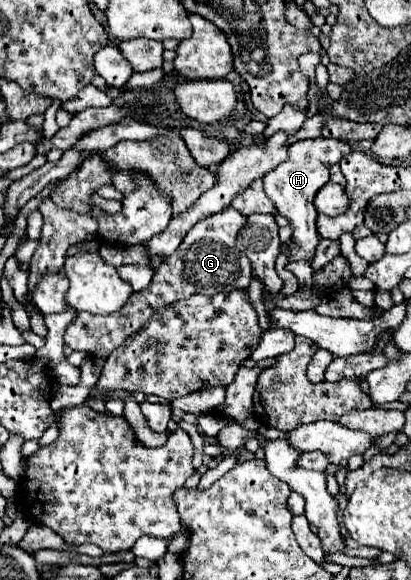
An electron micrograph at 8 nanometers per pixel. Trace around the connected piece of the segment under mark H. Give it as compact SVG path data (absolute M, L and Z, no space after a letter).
M313 138L313 140L299 140L293 146L289 146L289 158L273 168L269 174L265 174L265 190L267 196L275 202L277 212L289 220L289 226L293 228L293 242L291 242L291 254L289 262L299 260L313 260L315 250L319 246L319 234L317 234L317 210L313 206L315 194L321 190L323 184L329 182L329 168L341 160L341 156L349 154L351 148L341 140L327 140L327 138Z

